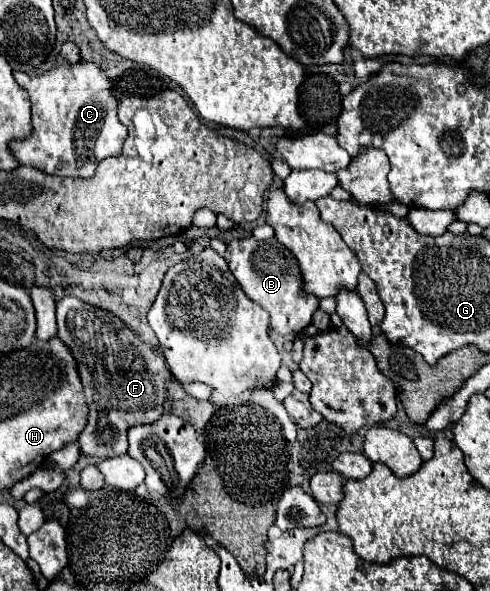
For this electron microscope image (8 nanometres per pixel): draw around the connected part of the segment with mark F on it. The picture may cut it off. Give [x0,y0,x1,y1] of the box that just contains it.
[57,296,169,460]

